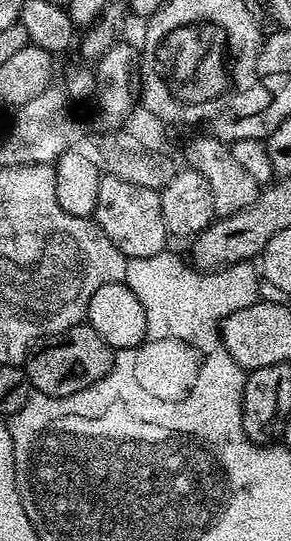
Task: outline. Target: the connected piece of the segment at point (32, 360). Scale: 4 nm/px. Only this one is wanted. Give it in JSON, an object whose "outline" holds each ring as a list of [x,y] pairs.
{"outline":[[[87,324],[72,326],[62,334],[52,334],[43,338],[29,351],[28,358],[23,363],[23,369],[29,378],[29,385],[38,394],[45,394],[48,398],[66,398],[75,392],[83,392],[91,384],[103,380],[107,372],[113,367],[114,351]]]}

